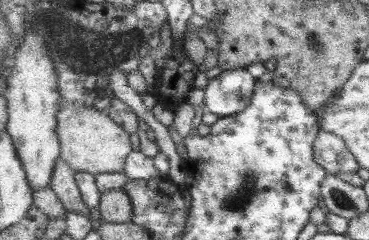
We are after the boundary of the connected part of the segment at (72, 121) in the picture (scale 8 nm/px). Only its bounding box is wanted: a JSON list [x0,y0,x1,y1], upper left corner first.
[57,98,133,175]

